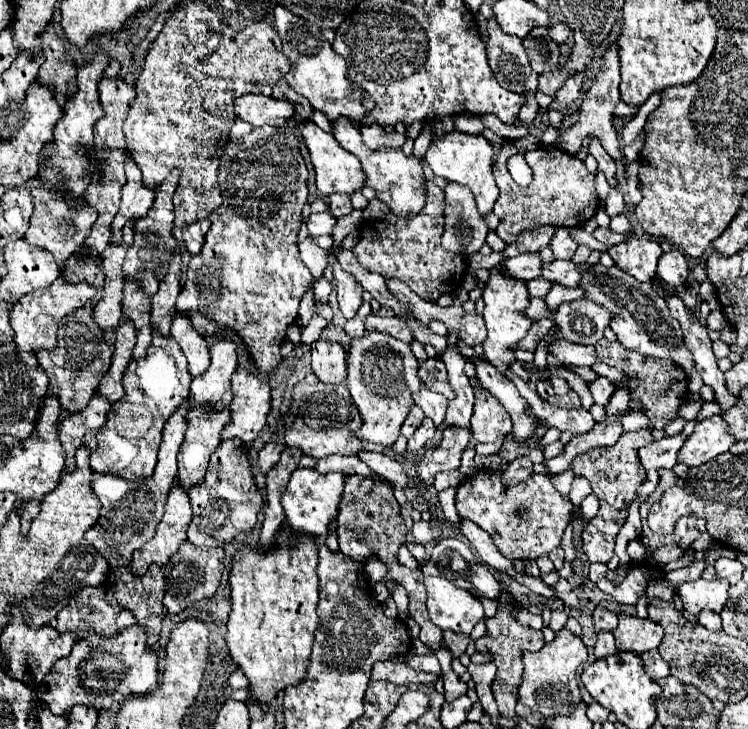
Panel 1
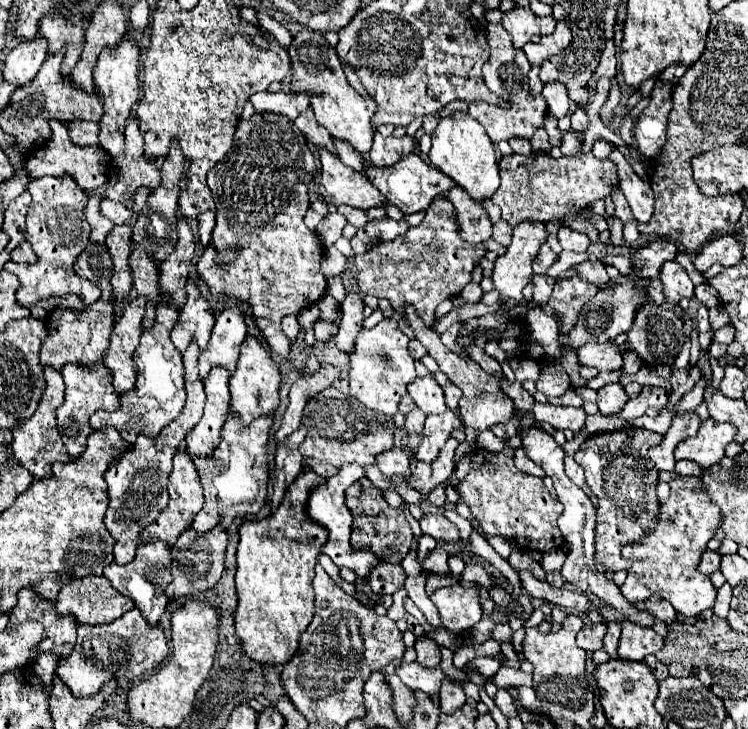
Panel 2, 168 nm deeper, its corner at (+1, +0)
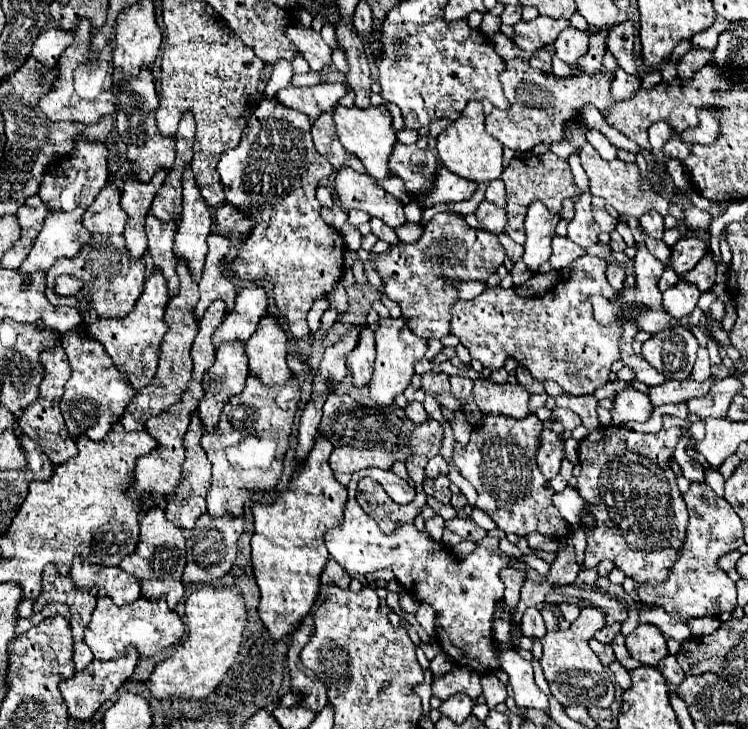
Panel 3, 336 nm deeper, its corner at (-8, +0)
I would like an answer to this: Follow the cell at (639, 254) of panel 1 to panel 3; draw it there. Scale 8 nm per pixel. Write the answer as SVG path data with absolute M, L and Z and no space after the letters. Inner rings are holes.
M688 237L688 239L680 239L674 247L672 247L672 263L670 267L678 273L684 275L688 269L692 269L706 253L708 253L708 245L706 241L698 239L698 237Z

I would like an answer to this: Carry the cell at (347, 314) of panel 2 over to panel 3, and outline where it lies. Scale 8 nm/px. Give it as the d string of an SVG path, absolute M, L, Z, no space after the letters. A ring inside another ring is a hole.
M364 329L360 335L360 341L354 351L348 353L348 365L352 369L352 385L354 387L366 387L372 379L374 369L374 333L370 329Z

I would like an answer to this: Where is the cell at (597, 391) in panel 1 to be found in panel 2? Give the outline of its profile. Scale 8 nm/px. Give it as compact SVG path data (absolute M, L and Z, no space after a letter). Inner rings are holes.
M607 383L597 391L597 405L601 415L611 415L623 409L627 403L627 395L623 391L623 385L619 383Z

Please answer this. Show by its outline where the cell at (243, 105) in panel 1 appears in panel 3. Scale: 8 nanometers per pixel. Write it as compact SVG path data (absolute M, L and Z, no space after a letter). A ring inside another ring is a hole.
M320 83L314 87L286 87L276 93L276 99L292 107L312 121L316 121L324 111L330 111L340 97L348 93L348 83Z

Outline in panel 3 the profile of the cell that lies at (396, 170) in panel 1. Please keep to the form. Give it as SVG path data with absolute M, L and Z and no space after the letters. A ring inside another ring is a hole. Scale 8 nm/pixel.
M438 169L434 191L432 195L418 199L422 207L430 207L436 203L454 203L454 201L468 201L476 193L478 185L474 181L464 181L462 177L456 177L454 173L448 173L448 169Z

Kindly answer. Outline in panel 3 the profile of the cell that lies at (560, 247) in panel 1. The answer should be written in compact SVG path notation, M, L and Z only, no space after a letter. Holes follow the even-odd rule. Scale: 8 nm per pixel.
M586 183L582 185L582 191L584 193L574 199L576 215L568 223L568 239L586 249L586 247L598 243L600 227L596 225L594 215L592 215L592 205L590 205L592 203L592 195L588 195L588 185Z

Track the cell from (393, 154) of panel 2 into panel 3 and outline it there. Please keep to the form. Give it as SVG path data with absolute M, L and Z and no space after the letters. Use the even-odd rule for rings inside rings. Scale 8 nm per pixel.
M428 137L428 149L418 149L416 145L396 143L390 169L396 177L400 177L406 189L416 195L424 193L424 189L432 189L432 181L436 181L436 169L440 167L436 153L436 137ZM430 149L430 151L428 151Z

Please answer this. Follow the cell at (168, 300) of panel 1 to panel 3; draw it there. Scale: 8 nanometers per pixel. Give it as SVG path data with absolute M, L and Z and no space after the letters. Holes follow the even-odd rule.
M190 163L184 167L182 187L184 187L184 209L180 215L174 253L178 259L188 263L194 279L198 281L202 275L204 257L208 253L206 237L210 235L212 221L210 221L210 209L206 201L200 197L200 191L196 189L196 179Z

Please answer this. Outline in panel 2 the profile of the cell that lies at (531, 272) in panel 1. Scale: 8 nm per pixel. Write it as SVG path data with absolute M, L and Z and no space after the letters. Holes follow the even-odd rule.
M545 243L541 247L541 251L535 255L535 261L533 261L533 271L535 273L547 273L547 269L551 267L551 263L557 259L557 255L551 251L551 247Z

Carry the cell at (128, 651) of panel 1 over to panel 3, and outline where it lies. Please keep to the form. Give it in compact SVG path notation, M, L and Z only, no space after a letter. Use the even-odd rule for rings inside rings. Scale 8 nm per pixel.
M98 597L96 609L92 613L92 621L84 633L86 645L92 649L98 661L110 661L124 655L126 647L136 647L142 657L158 655L162 649L172 647L184 635L184 623L180 615L170 609L160 597L160 601L148 601L146 597L136 599L132 605L114 605L110 597Z

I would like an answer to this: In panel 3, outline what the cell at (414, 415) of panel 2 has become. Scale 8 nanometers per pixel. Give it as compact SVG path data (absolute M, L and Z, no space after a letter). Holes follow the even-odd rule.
M418 401L408 403L408 405L404 407L404 413L406 413L406 417L408 417L410 421L414 421L414 423L424 423L424 421L428 419L422 403L418 403Z

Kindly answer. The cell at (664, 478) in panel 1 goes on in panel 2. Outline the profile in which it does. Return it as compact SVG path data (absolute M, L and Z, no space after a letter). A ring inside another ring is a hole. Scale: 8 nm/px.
M675 477L669 481L671 495L661 503L657 525L639 543L627 543L621 549L623 559L631 565L621 593L627 601L645 601L651 595L667 599L685 617L695 617L715 603L715 585L707 575L697 571L699 560L709 539L721 523L719 507L713 505L699 485L697 477Z

